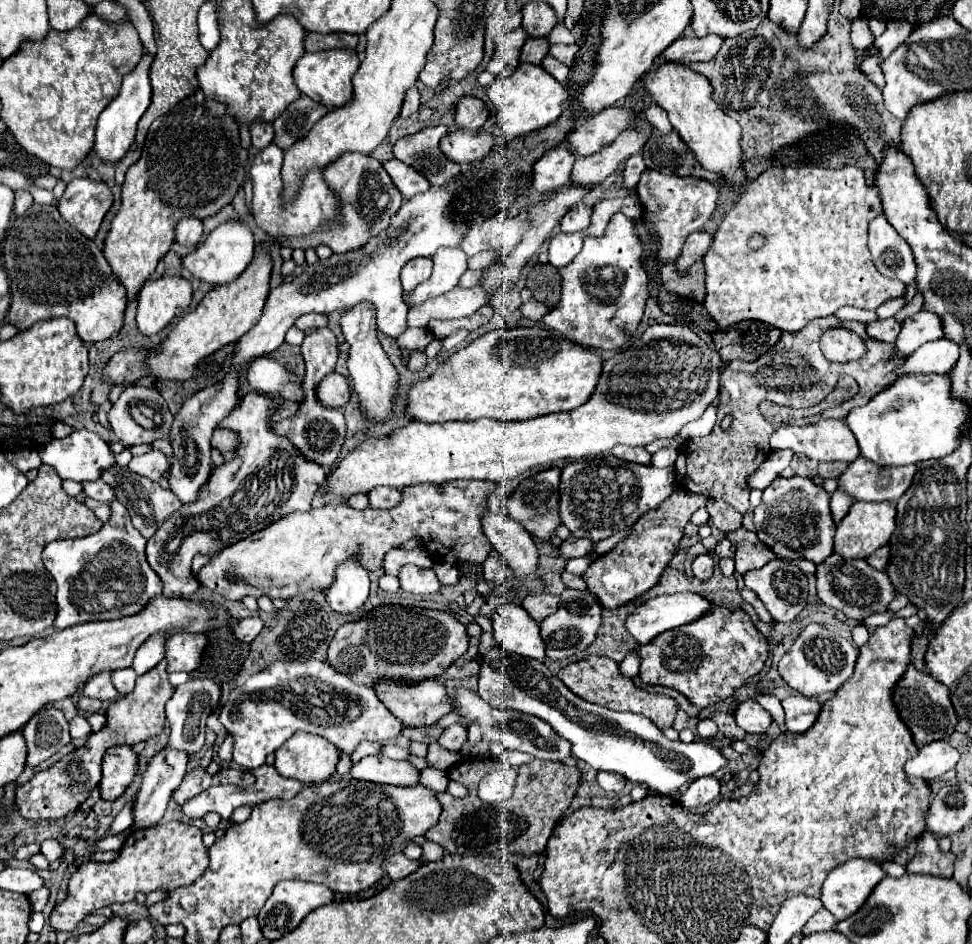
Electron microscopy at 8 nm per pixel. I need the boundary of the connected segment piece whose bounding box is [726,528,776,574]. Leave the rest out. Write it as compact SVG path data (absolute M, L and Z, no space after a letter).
M740 528L738 532L726 534L734 546L736 546L736 572L746 574L748 570L762 568L762 564L768 564L776 556L756 538L756 534L748 534L746 528Z

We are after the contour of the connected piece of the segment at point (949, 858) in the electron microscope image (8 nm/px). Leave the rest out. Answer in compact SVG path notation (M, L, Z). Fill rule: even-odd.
M924 832L918 838L916 856L906 864L906 872L908 874L930 874L930 876L952 878L954 860L956 860L956 856L952 852L940 852L934 834ZM918 854L922 854L922 856L918 856Z

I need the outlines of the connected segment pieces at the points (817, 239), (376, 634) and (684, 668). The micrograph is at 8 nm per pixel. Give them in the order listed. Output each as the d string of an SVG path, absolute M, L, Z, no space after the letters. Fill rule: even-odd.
M772 166L764 170L748 184L744 196L726 214L714 234L712 246L702 258L706 266L704 306L710 318L720 328L730 328L742 320L758 320L782 332L798 332L814 318L832 316L840 306L876 310L886 300L904 296L906 284L882 276L874 268L866 246L868 224L880 214L880 192L876 186L866 186L864 172L856 166L836 170L820 166ZM752 232L766 236L766 244L760 250L748 248L748 236Z
M380 606L368 612L358 622L338 628L328 646L328 662L336 672L342 672L360 686L374 688L380 680L418 684L428 678L438 678L446 668L468 650L466 626L448 612Z
M724 606L714 608L706 620L696 620L694 624L686 624L682 628L674 628L664 632L662 638L654 638L650 644L644 644L636 650L640 656L640 680L650 686L668 686L678 690L688 698L688 702L696 708L704 708L718 700L724 700L734 694L734 690L744 688L752 676L756 676L768 658L768 640L762 632L756 630L752 618L742 610L728 610Z

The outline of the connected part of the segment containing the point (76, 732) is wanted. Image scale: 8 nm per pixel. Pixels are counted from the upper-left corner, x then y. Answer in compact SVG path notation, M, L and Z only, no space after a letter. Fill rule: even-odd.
M76 716L76 718L70 722L70 734L72 734L74 740L86 738L90 732L92 732L92 728L90 728L90 724L88 724L88 720L86 720L84 716Z

